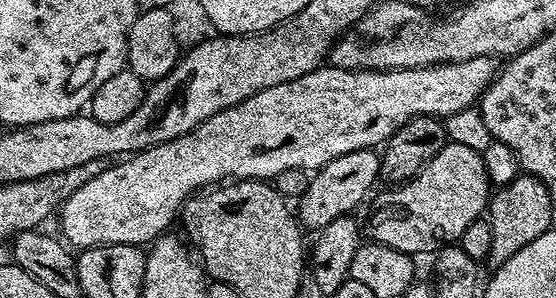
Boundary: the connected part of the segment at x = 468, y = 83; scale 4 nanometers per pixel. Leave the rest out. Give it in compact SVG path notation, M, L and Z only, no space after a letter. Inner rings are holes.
M493 57L449 61L419 69L313 69L308 75L300 75L300 79L268 87L236 103L236 107L228 107L212 115L212 119L200 123L190 133L110 164L108 171L100 171L100 175L62 202L61 236L71 246L78 245L79 250L92 249L95 245L149 246L169 230L166 228L173 221L175 224L186 200L195 193L231 179L261 181L273 179L280 175L280 171L317 171L332 163L332 159L348 155L348 151L374 149L389 141L400 127L404 127L404 123L414 117L447 119L471 108L490 88L499 69L499 62Z

